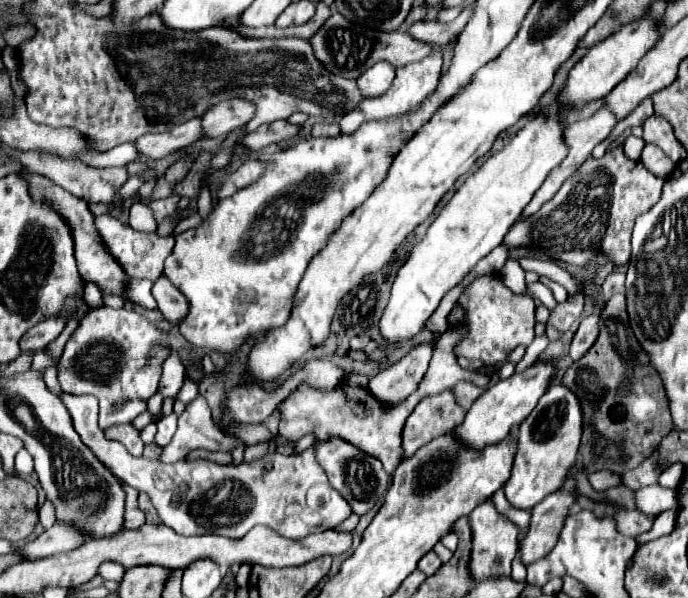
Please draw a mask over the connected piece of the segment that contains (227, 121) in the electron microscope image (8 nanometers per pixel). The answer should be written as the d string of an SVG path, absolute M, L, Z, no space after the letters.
M232 97L204 113L204 135L222 137L236 127L244 127L250 117L254 117L254 105L250 105L250 101L242 101L242 97Z

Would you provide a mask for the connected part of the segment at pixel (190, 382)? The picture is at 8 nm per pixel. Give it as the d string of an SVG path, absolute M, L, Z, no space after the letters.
M186 375L186 377L184 377L184 383L182 383L180 391L178 391L178 401L190 403L196 395L198 395L198 383L196 383L190 375Z

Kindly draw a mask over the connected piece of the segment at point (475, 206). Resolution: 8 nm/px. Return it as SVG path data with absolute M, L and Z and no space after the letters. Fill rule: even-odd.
M554 103L540 111L538 117L518 131L502 151L490 155L484 165L466 179L432 221L424 239L414 245L396 275L390 301L380 319L380 333L386 343L398 343L422 329L444 293L458 285L484 255L502 243L510 225L518 221L536 189L566 153L566 145L562 143L560 109L558 103Z

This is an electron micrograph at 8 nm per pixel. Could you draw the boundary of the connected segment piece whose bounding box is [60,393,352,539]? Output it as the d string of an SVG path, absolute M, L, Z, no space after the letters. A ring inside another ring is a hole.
M62 393L60 399L74 421L76 433L94 455L126 485L148 493L160 521L180 535L218 533L242 537L254 525L266 525L282 537L302 539L310 533L334 529L352 513L344 497L330 487L326 473L314 459L312 447L300 455L272 453L242 465L218 465L208 459L184 459L178 463L136 459L118 441L106 439L98 427L98 399L94 395Z

